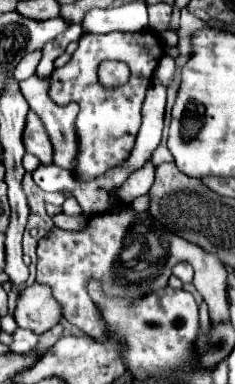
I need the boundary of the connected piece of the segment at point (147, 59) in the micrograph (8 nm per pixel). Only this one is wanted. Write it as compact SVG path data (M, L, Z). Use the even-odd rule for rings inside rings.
M144 30L144 32L110 32L110 34L84 34L80 38L80 46L78 50L72 54L72 60L62 66L56 68L52 72L50 78L50 98L64 106L68 102L76 102L80 106L78 112L78 120L76 120L76 130L78 130L78 168L76 174L82 180L92 180L100 174L104 174L106 170L114 168L116 164L120 164L122 160L128 158L130 150L134 148L134 140L136 134L140 130L140 122L142 122L142 102L146 98L146 90L154 78L154 70L160 62L160 58L164 56L164 42L160 40L160 34L154 30ZM108 58L108 60L120 60L124 64L128 64L130 68L130 78L126 84L116 86L116 88L106 88L100 84L98 80L98 64Z

